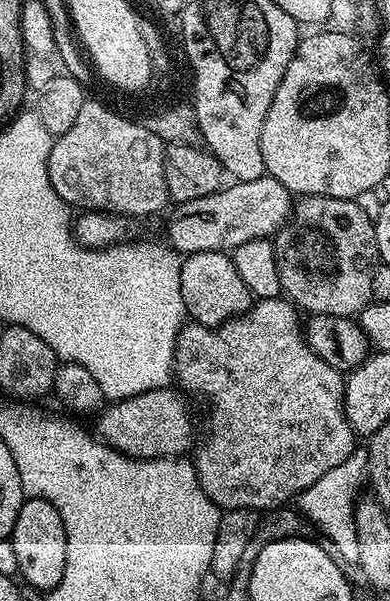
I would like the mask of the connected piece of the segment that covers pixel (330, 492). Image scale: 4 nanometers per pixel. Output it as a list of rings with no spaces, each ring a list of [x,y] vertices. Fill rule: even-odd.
[[[362,448],[355,449],[354,453],[347,456],[344,461],[336,464],[336,468],[332,468],[332,472],[324,472],[324,476],[320,476],[320,480],[316,480],[316,484],[312,484],[300,496],[301,513],[307,519],[310,517],[330,537],[331,543],[329,542],[329,545],[336,551],[339,559],[350,558],[350,560],[354,560],[358,557],[358,529],[354,527],[354,508],[356,505],[354,489],[361,482],[363,485],[364,471],[367,466],[367,451]]]

